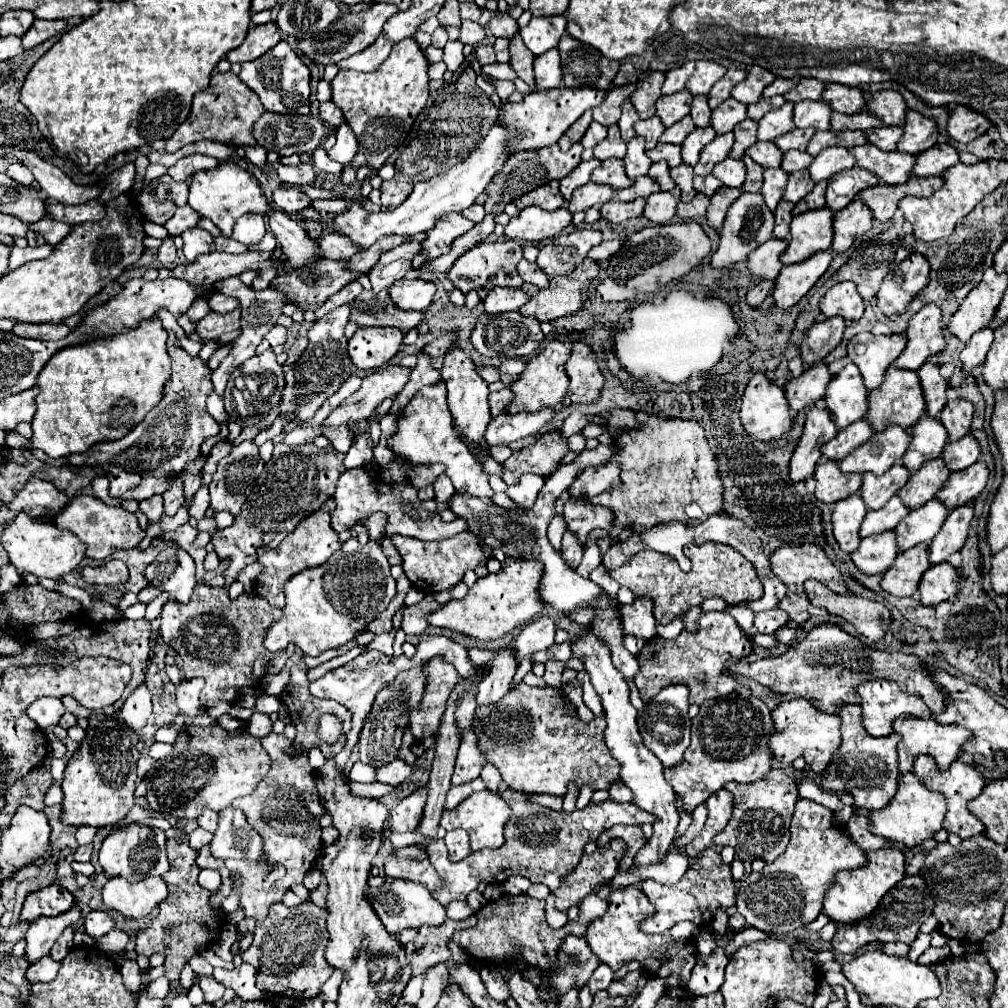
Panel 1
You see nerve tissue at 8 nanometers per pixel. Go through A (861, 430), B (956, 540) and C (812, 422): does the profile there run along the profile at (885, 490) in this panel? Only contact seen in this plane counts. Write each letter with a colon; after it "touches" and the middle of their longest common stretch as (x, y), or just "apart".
A: apart
B: apart
C: apart

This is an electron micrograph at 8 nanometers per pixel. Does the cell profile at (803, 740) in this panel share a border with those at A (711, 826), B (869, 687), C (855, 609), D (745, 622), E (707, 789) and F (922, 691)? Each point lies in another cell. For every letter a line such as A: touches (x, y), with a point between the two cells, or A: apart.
A: apart
B: apart
C: apart
D: apart
E: touches (768, 738)
F: touches (813, 706)

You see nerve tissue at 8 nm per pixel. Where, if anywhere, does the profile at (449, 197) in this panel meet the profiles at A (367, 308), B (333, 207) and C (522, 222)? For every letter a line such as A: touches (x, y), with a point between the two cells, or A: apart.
A: apart
B: touches (343, 211)
C: apart

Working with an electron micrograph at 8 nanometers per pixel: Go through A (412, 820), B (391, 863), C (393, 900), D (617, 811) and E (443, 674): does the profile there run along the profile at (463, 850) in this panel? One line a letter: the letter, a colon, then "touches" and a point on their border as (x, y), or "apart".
A: apart
B: apart
C: apart
D: touches (448, 853)
E: apart

